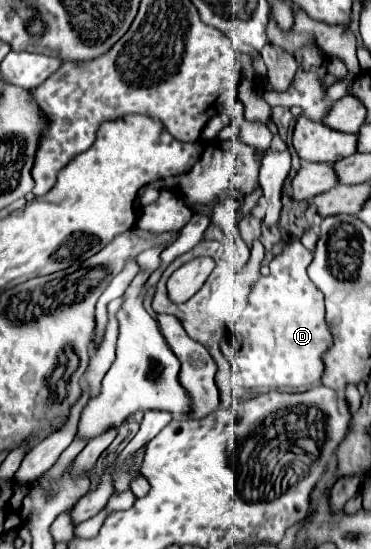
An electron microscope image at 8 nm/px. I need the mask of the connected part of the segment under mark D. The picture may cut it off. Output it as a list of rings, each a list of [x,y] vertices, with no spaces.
[[[291,240],[283,250],[271,260],[269,276],[259,276],[257,284],[251,288],[245,314],[235,324],[235,336],[241,340],[241,350],[233,358],[233,370],[237,374],[239,386],[243,388],[301,388],[313,386],[319,382],[323,372],[321,354],[331,344],[331,332],[325,324],[325,306],[321,290],[309,280],[307,266],[311,264],[313,254],[299,242]]]

